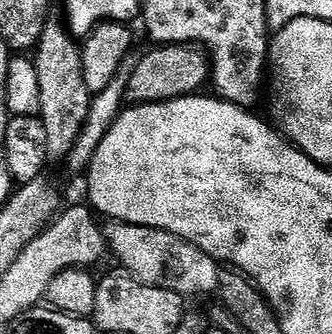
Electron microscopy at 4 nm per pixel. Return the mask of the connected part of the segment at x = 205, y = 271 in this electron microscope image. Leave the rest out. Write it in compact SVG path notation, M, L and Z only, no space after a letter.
M110 220L105 223L104 229L109 253L115 254L118 257L117 265L139 282L156 288L168 288L183 296L213 295L217 291L220 263L212 256L200 252L196 244L172 236L172 232L164 232L160 228L130 226L127 222Z

